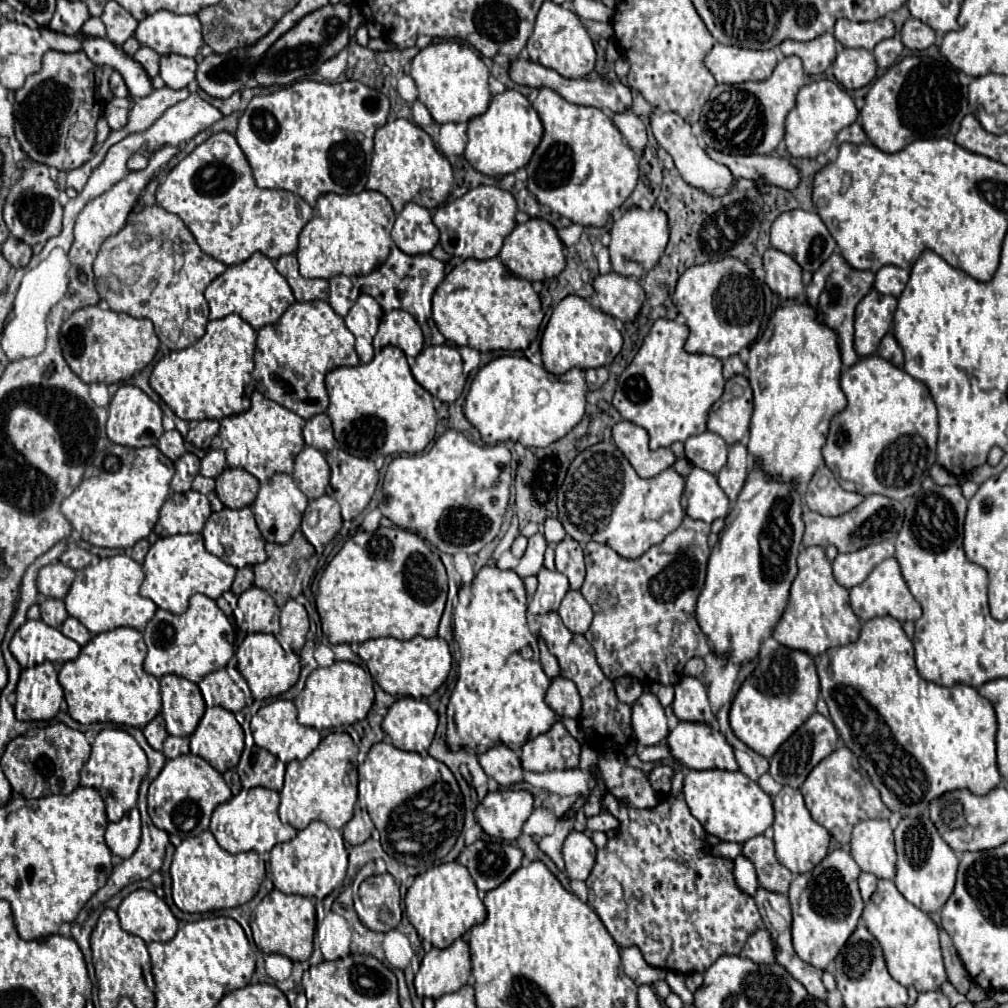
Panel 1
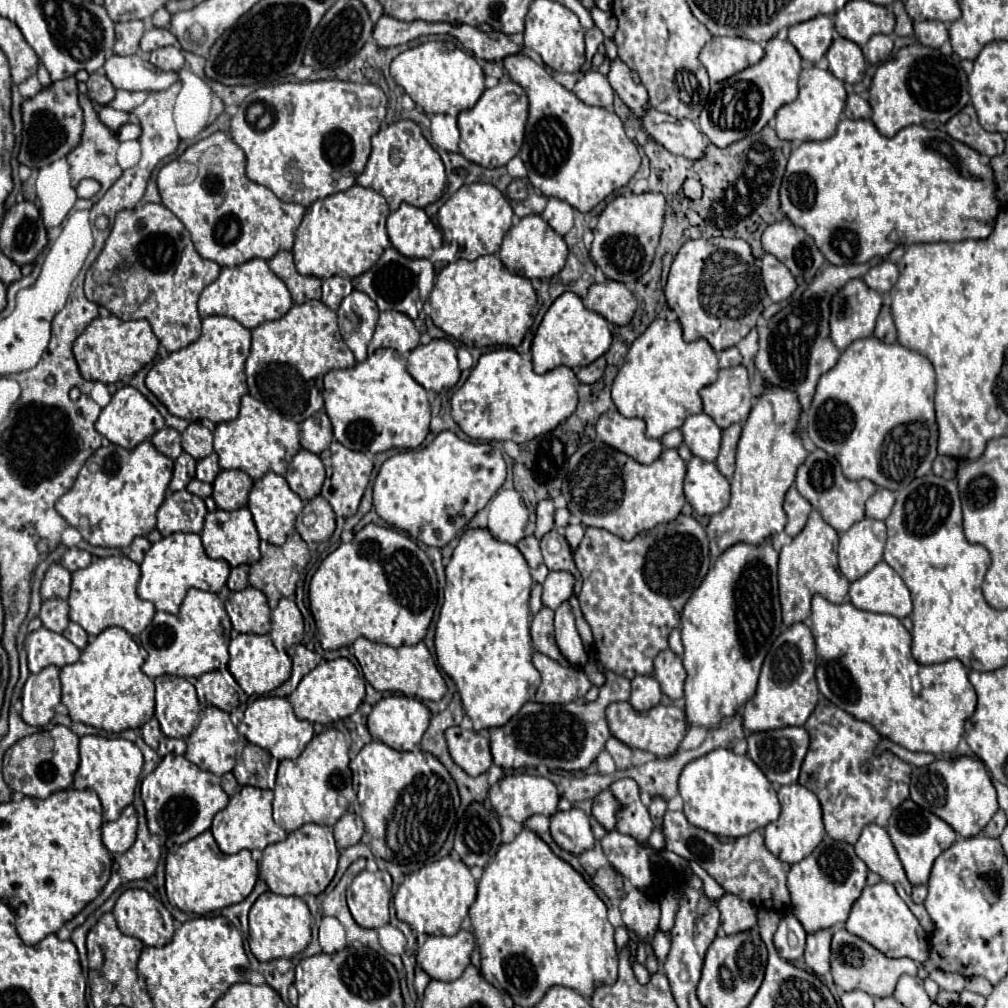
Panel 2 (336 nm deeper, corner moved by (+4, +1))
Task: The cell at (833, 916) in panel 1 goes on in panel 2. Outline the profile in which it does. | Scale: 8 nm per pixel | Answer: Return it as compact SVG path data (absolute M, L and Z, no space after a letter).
M823 842L819 844L811 856L791 866L787 876L787 888L791 892L791 910L793 916L801 922L807 934L815 934L817 930L829 930L835 924L843 924L849 918L849 912L855 900L861 896L865 886L867 866L861 858L857 858L851 844L841 842Z

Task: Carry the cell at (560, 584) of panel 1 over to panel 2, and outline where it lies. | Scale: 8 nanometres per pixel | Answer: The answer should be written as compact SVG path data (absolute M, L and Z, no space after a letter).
M549 572L545 584L543 584L543 606L549 606L551 610L555 610L561 602L569 600L571 592L573 592L573 576L569 572Z

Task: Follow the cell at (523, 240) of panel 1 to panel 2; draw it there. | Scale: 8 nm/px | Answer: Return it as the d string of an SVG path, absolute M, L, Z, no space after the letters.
M529 214L525 218L521 218L505 234L501 250L499 250L499 258L513 274L519 274L525 278L551 278L565 266L567 244L541 216Z

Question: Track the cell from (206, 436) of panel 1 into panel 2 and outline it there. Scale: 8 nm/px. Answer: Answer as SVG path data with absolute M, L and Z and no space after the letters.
M191 422L183 432L183 450L195 460L201 460L213 452L213 434L199 422Z

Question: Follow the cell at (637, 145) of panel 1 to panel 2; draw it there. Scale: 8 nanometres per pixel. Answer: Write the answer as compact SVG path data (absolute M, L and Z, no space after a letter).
M591 70L587 74L579 74L577 84L573 88L577 98L581 98L589 106L599 106L605 110L613 110L613 88L609 86L607 78L599 74L597 70Z

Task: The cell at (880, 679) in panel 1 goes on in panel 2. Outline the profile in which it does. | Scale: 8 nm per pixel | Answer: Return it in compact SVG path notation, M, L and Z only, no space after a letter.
M823 596L813 598L811 630L817 648L817 684L819 692L841 706L861 722L869 722L881 736L911 752L929 752L933 756L953 754L965 734L965 718L977 708L977 696L959 660L947 660L935 666L923 666L911 656L911 636L899 618L855 608L851 602L831 604Z

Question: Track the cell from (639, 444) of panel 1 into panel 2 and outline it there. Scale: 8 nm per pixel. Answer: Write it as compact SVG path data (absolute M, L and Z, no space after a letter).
M605 412L599 418L597 438L641 464L655 462L663 452L659 440L645 436L645 422L641 418L625 418L619 412Z

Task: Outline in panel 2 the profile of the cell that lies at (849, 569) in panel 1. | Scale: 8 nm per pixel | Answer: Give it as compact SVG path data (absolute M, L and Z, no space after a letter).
M865 518L841 534L839 570L849 582L853 582L883 560L883 548L885 524L881 520Z

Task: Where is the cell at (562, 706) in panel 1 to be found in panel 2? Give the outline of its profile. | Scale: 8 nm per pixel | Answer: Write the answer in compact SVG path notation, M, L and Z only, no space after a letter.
M537 652L533 654L533 664L541 672L541 684L537 688L535 700L541 704L567 704L583 700L591 682L577 668L565 668L549 656Z

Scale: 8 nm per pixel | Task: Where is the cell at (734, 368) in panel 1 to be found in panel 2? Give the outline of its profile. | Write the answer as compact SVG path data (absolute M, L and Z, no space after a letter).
M733 346L733 348L727 348L723 352L719 352L719 368L729 368L729 366L737 366L741 364L741 354L739 350Z

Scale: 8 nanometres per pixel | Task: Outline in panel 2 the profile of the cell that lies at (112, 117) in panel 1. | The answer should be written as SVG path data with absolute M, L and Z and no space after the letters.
M101 106L101 108L99 108L99 118L101 118L101 122L103 122L107 128L111 128L113 132L117 132L123 124L129 122L129 114L127 114L127 112L119 112L119 110L111 108L111 106Z

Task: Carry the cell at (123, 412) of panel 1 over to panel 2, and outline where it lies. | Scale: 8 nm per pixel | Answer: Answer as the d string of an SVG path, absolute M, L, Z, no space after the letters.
M133 386L119 388L113 394L111 402L101 410L101 414L99 414L97 422L95 422L95 428L97 428L99 434L103 434L109 442L113 442L117 446L123 446L123 448L139 446L141 442L149 440L163 426L165 426L165 420L159 414L159 410Z

